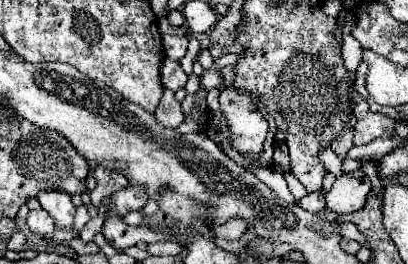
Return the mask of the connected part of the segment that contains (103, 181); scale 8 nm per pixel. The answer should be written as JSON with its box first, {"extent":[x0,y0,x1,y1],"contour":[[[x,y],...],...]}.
{"extent":[90,167,128,207],"contour":[[[96,167],[96,169],[94,169],[94,177],[96,177],[98,185],[96,185],[96,189],[90,193],[90,199],[92,199],[92,203],[94,203],[96,207],[104,205],[114,191],[118,191],[118,189],[122,189],[122,187],[128,187],[128,179],[126,179],[124,175],[118,175],[116,171],[110,171],[110,169],[106,169],[106,167]]]}

